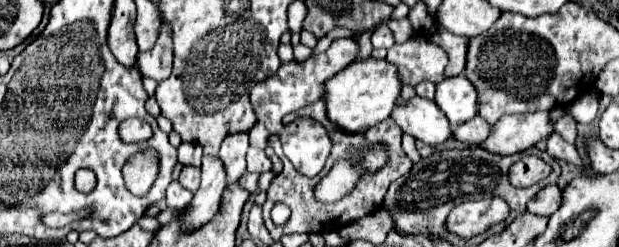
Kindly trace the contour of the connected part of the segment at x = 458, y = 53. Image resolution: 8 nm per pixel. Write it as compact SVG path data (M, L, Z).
M434 25L430 31L430 39L438 43L448 53L448 65L446 65L446 77L460 75L466 67L466 43L468 39L462 35L454 35L446 31L444 27Z

